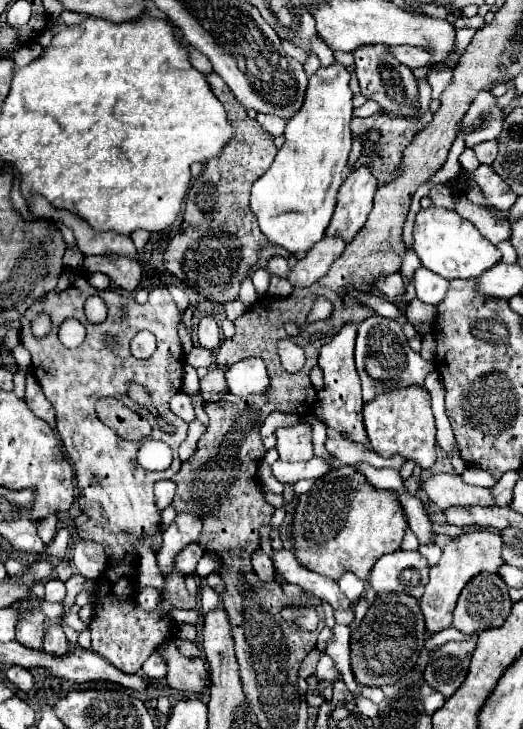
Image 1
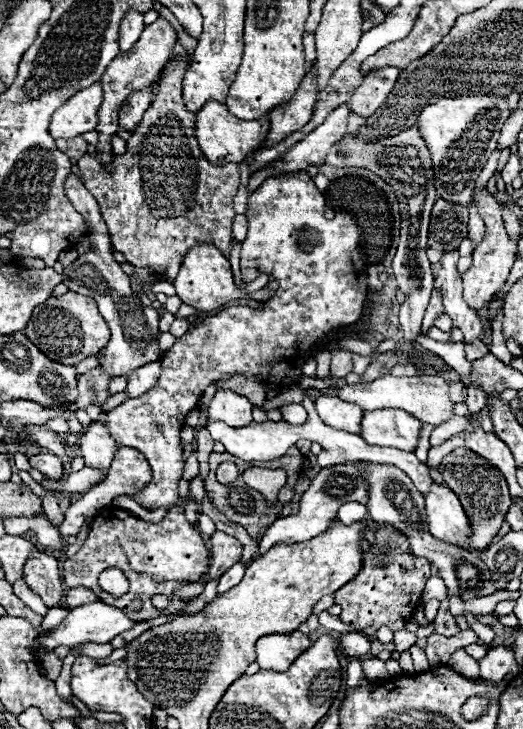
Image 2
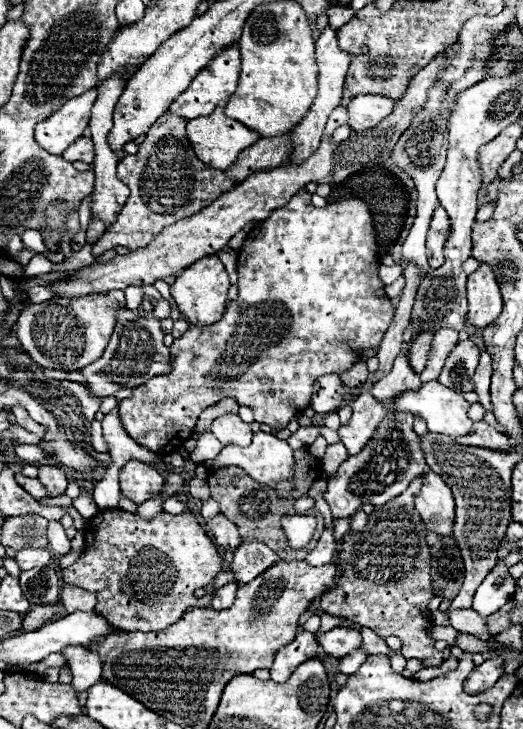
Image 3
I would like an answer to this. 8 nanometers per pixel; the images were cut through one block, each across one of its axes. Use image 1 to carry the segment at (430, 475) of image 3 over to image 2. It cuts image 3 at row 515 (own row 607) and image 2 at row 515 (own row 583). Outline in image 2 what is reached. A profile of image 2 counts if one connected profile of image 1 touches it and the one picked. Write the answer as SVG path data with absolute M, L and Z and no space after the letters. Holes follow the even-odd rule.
M432 484L426 494L426 514L430 534L442 542L468 548L468 538L472 534L470 520L458 500L458 496L440 484Z

